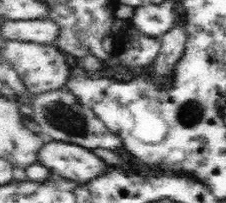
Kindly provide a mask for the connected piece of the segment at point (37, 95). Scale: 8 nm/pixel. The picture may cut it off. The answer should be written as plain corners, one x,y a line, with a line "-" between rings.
65,85
33,93
31,97
33,120
41,127
41,136
55,141
75,143
85,149
103,148
110,151
123,149
121,139
101,122
92,109
80,101
80,97

